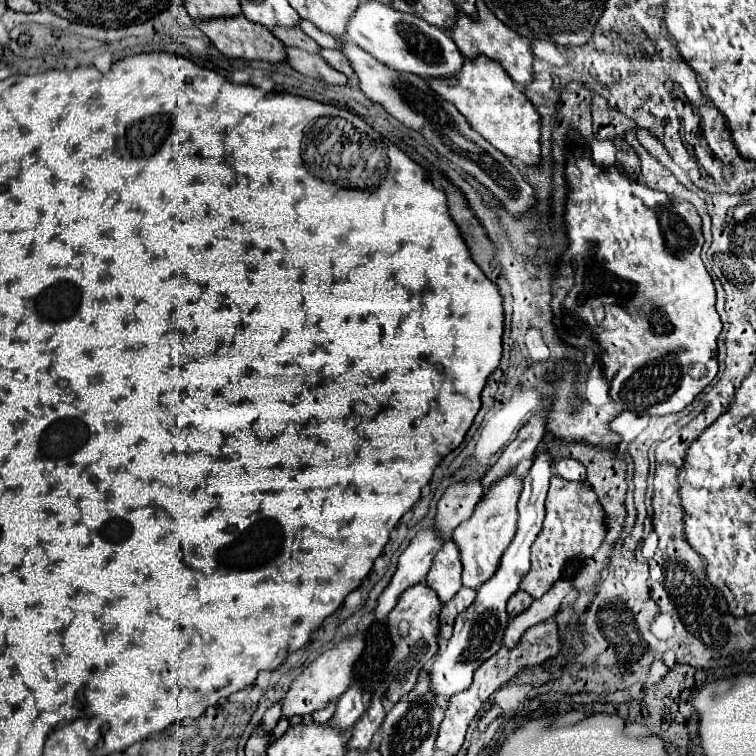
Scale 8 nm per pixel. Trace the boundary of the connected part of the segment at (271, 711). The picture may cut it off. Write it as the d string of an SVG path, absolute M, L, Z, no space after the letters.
M275 703L273 707L269 707L269 709L265 711L265 715L263 715L261 723L259 723L259 729L265 729L265 731L275 729L279 717L281 717L281 703Z

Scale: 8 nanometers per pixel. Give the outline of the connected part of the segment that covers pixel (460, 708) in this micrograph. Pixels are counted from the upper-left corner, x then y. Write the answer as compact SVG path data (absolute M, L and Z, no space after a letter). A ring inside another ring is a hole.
M553 617L539 623L539 625L533 625L531 629L527 629L517 647L507 649L503 645L489 661L485 661L481 667L477 667L477 673L473 673L471 687L465 689L465 693L457 693L457 697L449 699L445 719L441 721L441 727L439 727L437 749L445 751L449 755L455 755L459 751L463 739L465 739L465 733L467 733L467 727L469 727L471 719L477 715L481 705L491 697L491 693L495 693L503 683L507 683L523 665L541 665L541 663L553 659L559 653L559 649L561 649L559 629L557 629L557 625L553 625Z

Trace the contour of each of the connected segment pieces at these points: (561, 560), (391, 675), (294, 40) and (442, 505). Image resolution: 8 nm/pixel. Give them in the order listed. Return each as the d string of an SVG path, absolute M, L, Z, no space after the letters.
M551 477L551 487L545 501L545 521L535 543L531 545L531 571L523 577L519 589L539 599L551 589L551 585L561 579L563 569L573 559L591 557L599 549L605 537L605 513L597 501L593 489L585 483L565 481L561 477Z
M425 585L409 587L397 601L395 609L387 617L389 637L393 641L393 649L385 663L385 703L387 707L395 705L405 693L409 693L423 667L439 649L439 611L441 603L435 593L429 593Z
M277 25L271 31L287 47L299 47L299 49L305 49L309 53L317 53L319 51L319 45L309 35L305 35L301 31L301 27L281 27L281 25Z
M479 479L449 485L449 489L443 493L443 497L437 503L437 513L433 523L433 529L441 535L443 541L451 541L453 529L461 521L473 515L473 509L479 503L479 499L481 499Z

